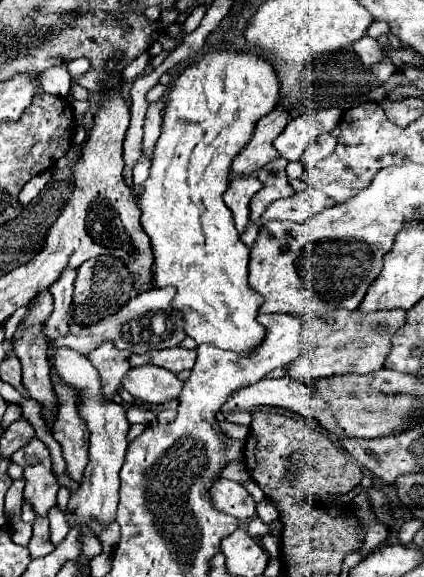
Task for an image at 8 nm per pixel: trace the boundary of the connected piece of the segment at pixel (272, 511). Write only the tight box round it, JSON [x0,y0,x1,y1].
[257,498,279,524]

